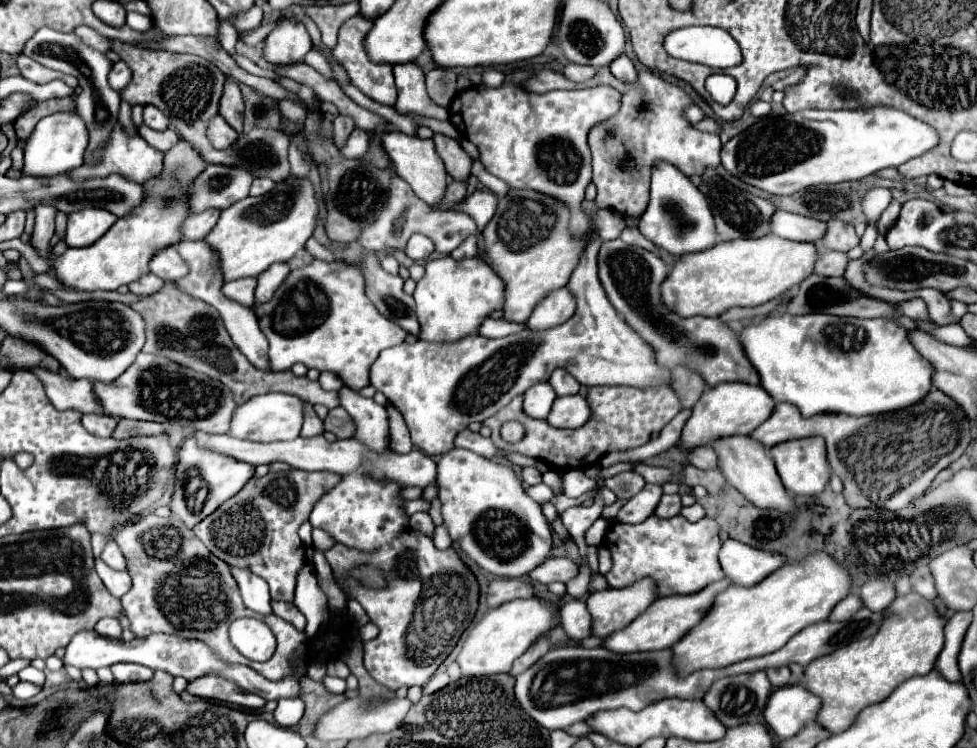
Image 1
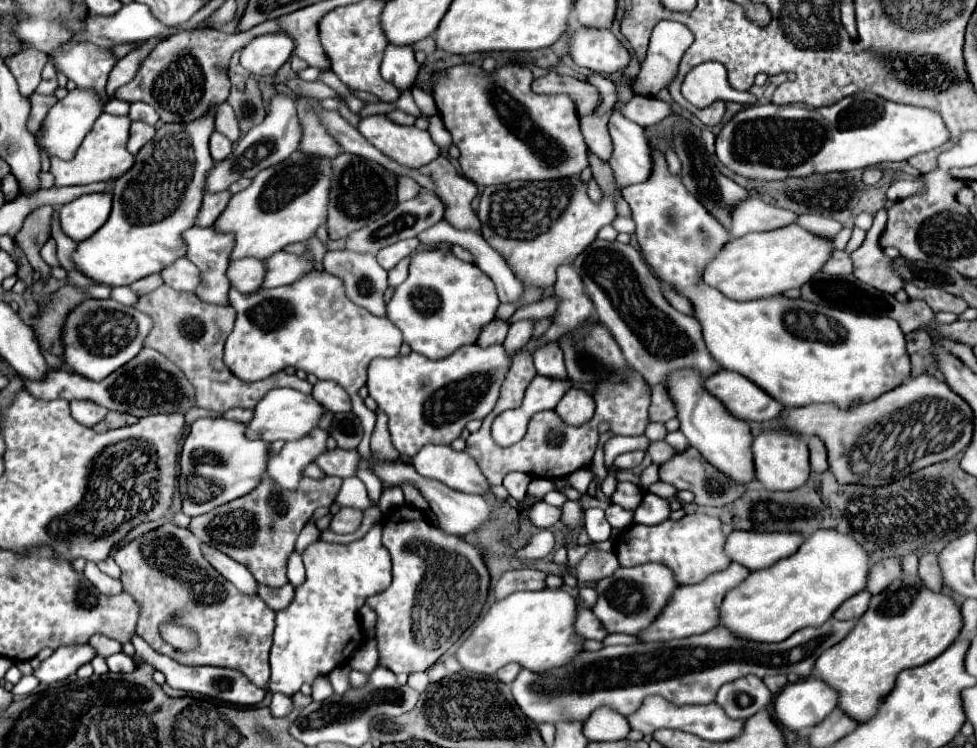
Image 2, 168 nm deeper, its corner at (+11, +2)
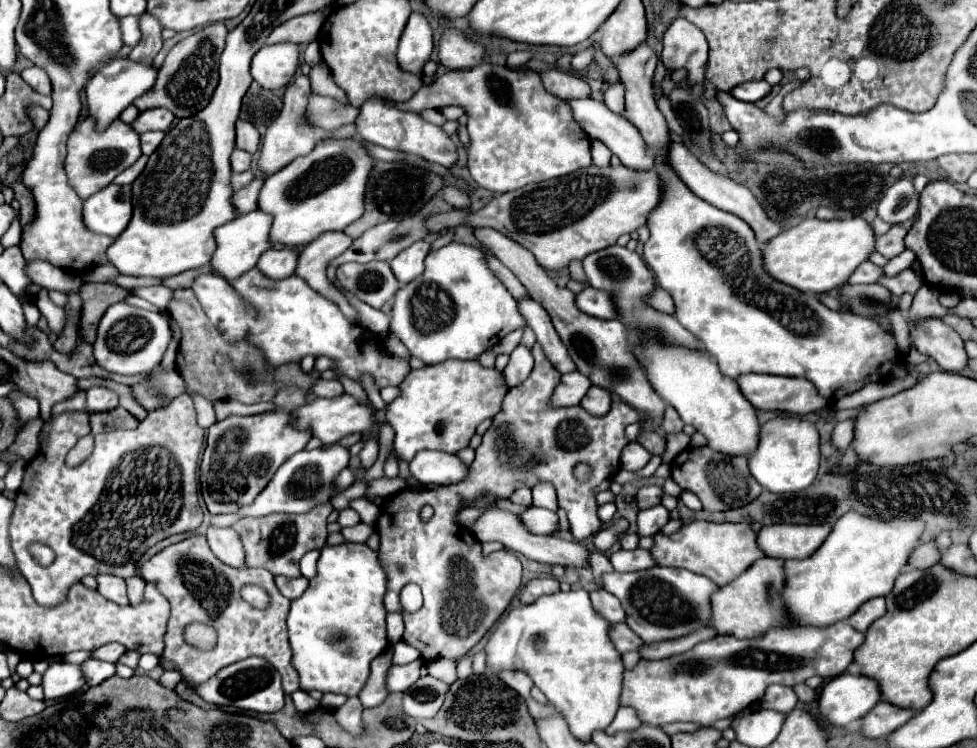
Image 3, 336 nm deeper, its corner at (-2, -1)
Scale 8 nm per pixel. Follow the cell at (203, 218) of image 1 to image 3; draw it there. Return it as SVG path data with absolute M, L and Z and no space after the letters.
M256 176L248 186L234 192L232 202L234 202L238 214L246 214L246 212L252 212L258 208L258 194L260 194L262 184L264 184L264 176Z

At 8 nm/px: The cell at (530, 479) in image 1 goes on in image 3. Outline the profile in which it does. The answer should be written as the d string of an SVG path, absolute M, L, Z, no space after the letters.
M518 488L518 490L510 496L510 502L520 504L520 506L532 506L532 492L530 492L530 488Z

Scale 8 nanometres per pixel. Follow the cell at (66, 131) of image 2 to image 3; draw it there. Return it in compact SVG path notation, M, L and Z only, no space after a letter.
M114 58L102 70L98 70L86 86L86 96L88 96L90 116L96 118L100 130L104 130L102 126L108 126L114 118L118 118L120 112L126 106L130 106L138 96L148 92L156 82L156 74L158 74L158 68L154 64L132 62L130 58Z

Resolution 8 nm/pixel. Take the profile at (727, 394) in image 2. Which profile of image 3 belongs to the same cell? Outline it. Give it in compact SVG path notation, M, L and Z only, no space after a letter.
M746 374L738 380L740 390L750 400L754 408L760 410L782 410L790 414L810 414L828 406L828 400L818 394L816 386L804 378L788 378L788 376L768 376L768 374Z

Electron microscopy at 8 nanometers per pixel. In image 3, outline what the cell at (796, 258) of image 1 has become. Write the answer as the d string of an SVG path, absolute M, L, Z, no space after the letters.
M810 218L778 234L764 248L764 266L780 282L808 294L826 294L848 282L852 272L876 252L876 234L864 218L818 220Z

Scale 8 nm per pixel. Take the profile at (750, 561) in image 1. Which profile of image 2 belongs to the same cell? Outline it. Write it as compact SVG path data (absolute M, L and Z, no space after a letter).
M733 531L727 535L725 551L733 563L749 567L749 571L759 571L777 563L779 559L793 555L803 543L799 533L751 533Z

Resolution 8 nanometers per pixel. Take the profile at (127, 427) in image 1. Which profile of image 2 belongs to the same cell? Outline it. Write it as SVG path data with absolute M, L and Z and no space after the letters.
M109 411L107 417L93 427L93 431L97 433L103 433L103 431L109 431L109 429L119 429L119 427L127 427L127 425L135 425L139 419L133 417L133 415L127 415L127 413L117 413L117 411Z

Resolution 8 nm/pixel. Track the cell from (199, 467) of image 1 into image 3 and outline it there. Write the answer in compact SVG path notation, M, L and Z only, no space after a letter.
M282 410L256 416L228 416L212 424L200 464L200 486L210 514L236 512L250 504L266 488L276 470L290 456L306 448L310 438L312 432L296 428L292 416Z

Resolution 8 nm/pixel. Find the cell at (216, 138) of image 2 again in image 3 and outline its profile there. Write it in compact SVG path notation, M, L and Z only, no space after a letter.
M234 150L232 152L232 172L244 172L244 170L248 170L250 168L250 162L252 162L252 156L248 154L248 152L244 152L244 150Z

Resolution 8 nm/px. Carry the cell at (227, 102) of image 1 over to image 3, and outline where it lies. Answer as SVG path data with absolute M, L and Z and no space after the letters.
M246 120L236 122L236 148L254 154L260 144L260 132Z

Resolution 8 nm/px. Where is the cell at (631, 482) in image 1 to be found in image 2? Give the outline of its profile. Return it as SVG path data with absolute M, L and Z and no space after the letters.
M619 481L615 493L611 495L611 501L625 509L635 509L641 503L641 499L643 499L643 495L641 495L639 487L629 481Z

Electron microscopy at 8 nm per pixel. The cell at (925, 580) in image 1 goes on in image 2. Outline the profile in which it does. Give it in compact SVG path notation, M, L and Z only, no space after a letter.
M927 553L919 559L919 577L929 591L935 591L935 593L941 591L943 585L941 585L941 575L937 565L937 553Z

